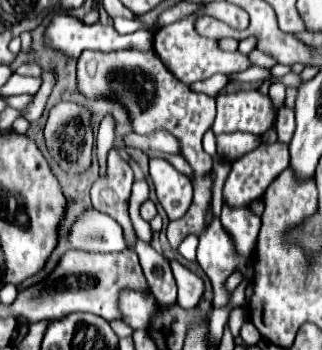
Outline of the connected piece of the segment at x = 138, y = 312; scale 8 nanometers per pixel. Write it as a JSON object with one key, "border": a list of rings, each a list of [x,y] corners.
{"border":[[[142,293],[122,295],[122,313],[126,313],[126,323],[132,329],[148,329],[156,311],[158,303],[152,295],[150,297],[142,297]]]}

